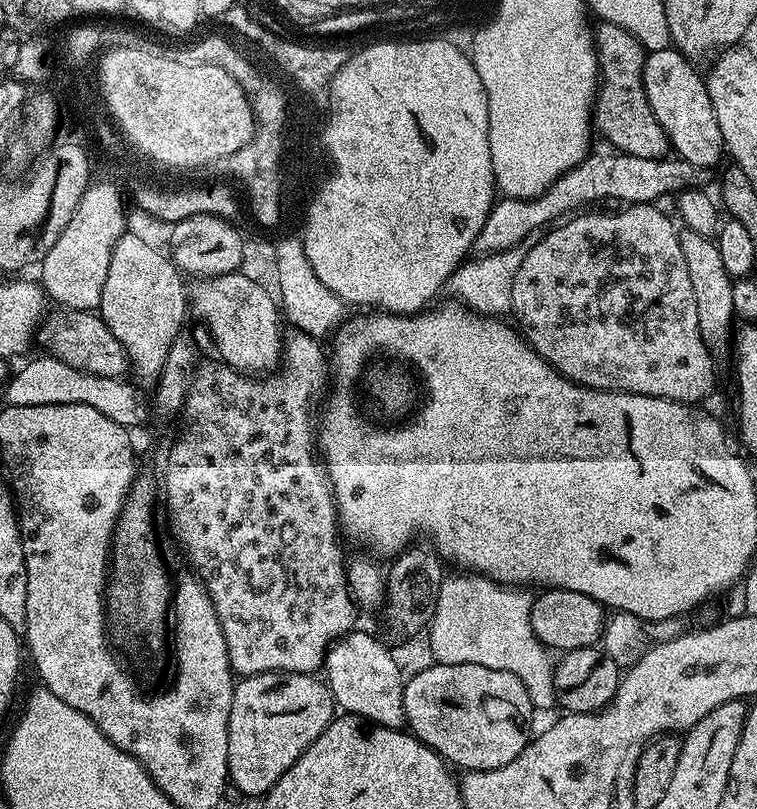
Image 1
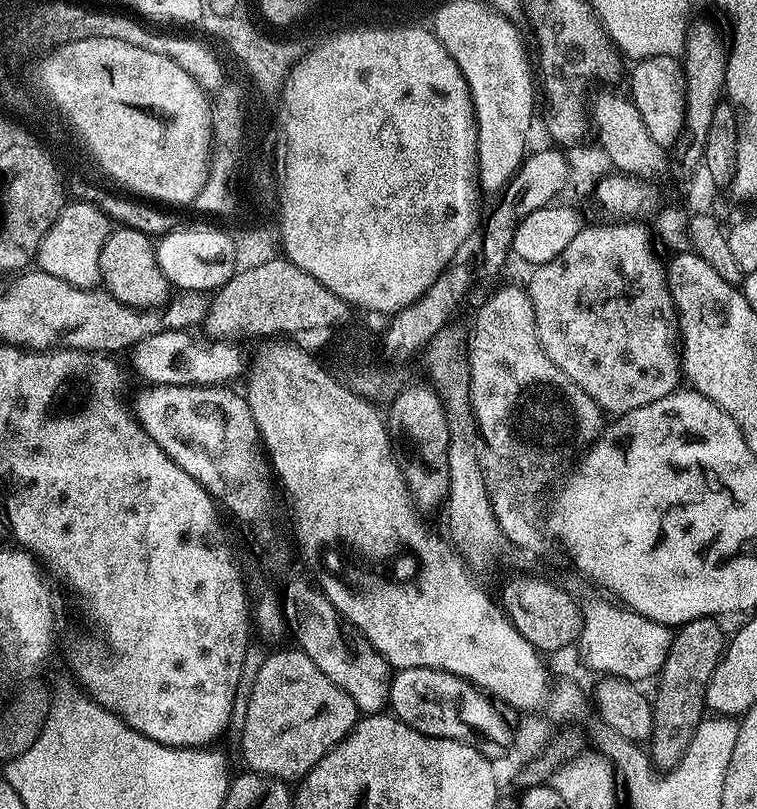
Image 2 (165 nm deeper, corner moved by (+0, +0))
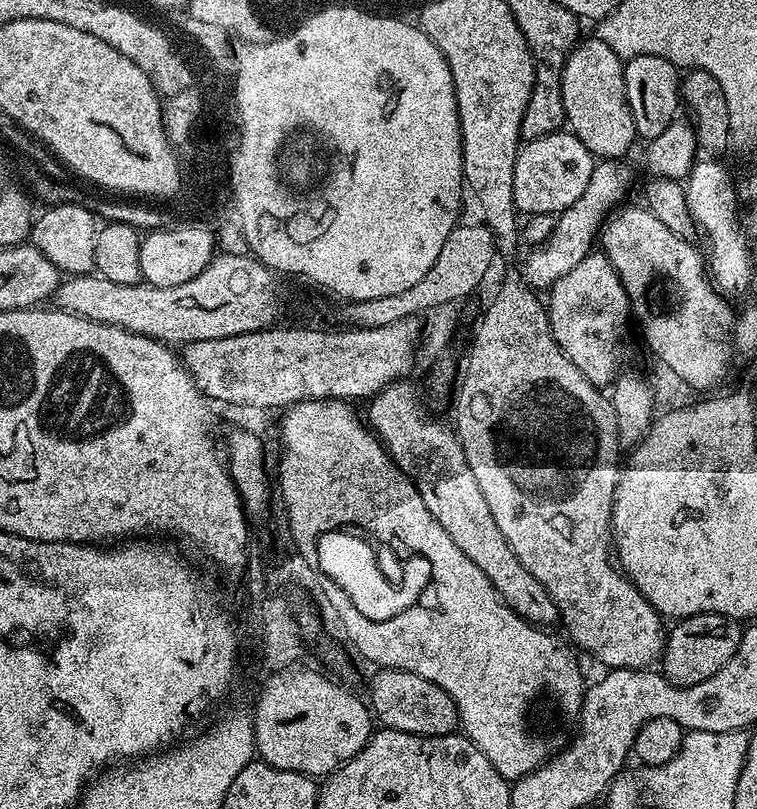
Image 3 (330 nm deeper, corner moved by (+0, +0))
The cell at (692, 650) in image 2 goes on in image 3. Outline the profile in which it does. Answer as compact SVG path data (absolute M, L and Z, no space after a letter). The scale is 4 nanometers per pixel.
M703 612L697 616L683 617L673 623L667 633L662 653L662 675L674 686L689 688L698 686L698 682L706 682L706 678L714 678L740 645L741 625L730 616L719 616L713 612Z

